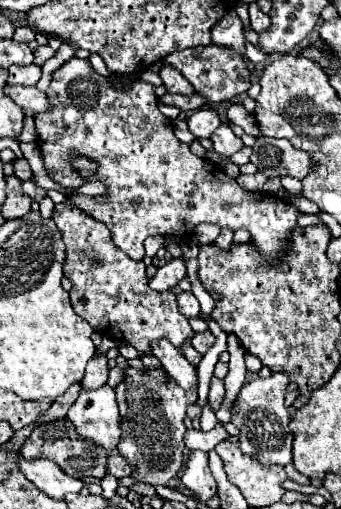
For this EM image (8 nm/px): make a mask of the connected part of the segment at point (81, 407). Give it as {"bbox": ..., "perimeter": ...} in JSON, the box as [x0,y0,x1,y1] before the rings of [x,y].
{"bbox":[68,385,134,479],"perimeter":[[[102,385],[98,389],[82,389],[76,403],[68,411],[68,419],[74,423],[78,435],[82,435],[88,441],[94,441],[108,449],[108,473],[122,479],[130,477],[134,473],[134,465],[128,463],[126,457],[118,453],[118,441],[120,441],[120,413],[118,413],[118,403],[116,403],[116,393],[110,385]]]}

